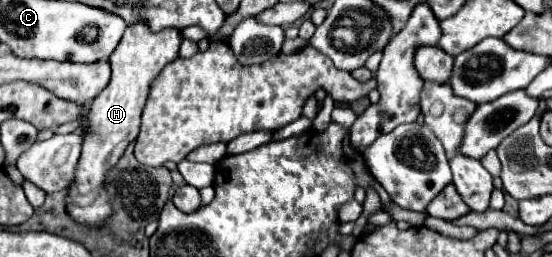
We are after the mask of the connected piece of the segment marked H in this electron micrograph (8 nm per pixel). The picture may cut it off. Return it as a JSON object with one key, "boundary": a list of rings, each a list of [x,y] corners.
{"boundary":[[[136,21],[126,27],[124,37],[110,55],[112,77],[106,89],[92,101],[90,109],[90,131],[84,133],[84,149],[76,169],[76,181],[68,193],[66,209],[78,223],[100,225],[110,215],[110,203],[102,181],[106,171],[122,157],[126,145],[138,137],[140,115],[148,99],[152,81],[160,75],[164,65],[178,57],[182,35],[178,29],[162,29],[154,33],[146,21]]]}

